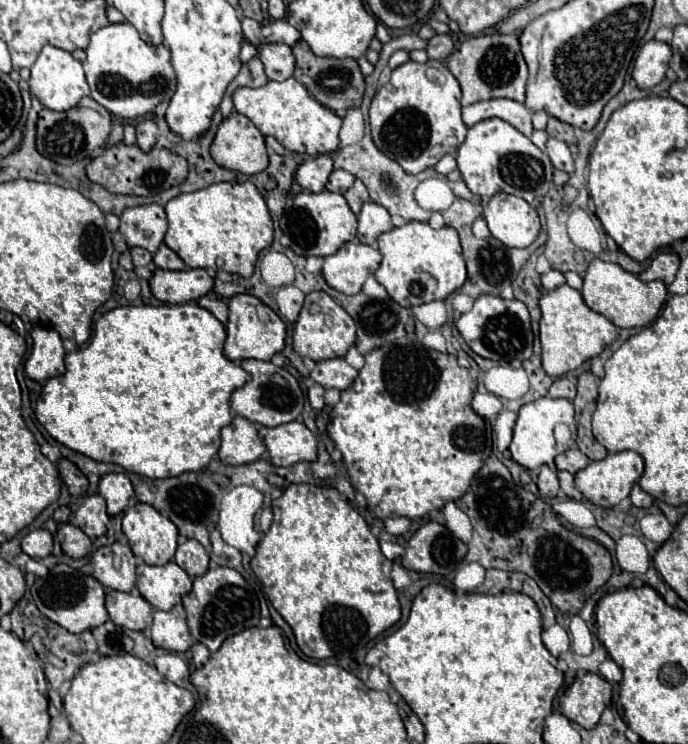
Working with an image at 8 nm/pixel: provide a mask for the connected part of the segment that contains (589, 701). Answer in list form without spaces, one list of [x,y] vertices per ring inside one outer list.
[[[594,672],[580,674],[574,684],[560,696],[560,712],[580,724],[582,728],[594,728],[604,708],[612,700],[612,686]]]

